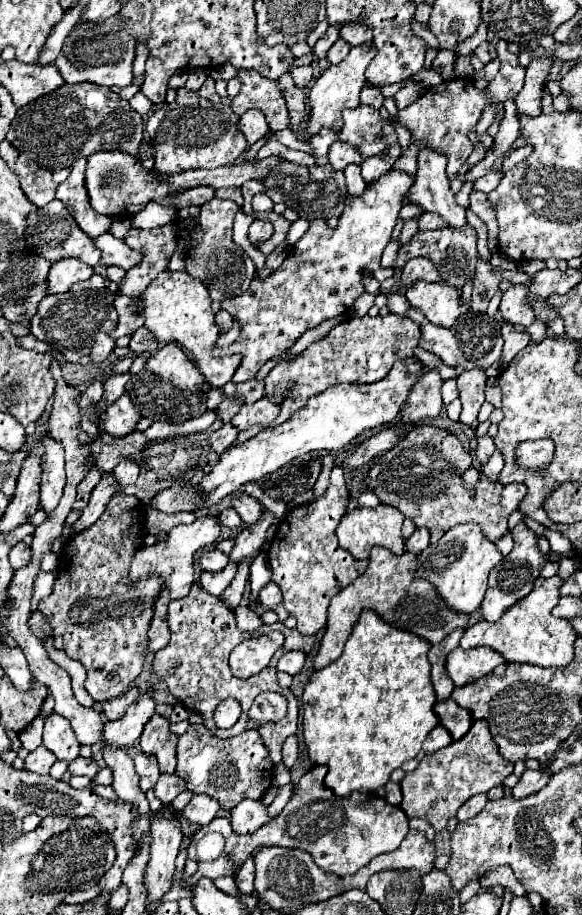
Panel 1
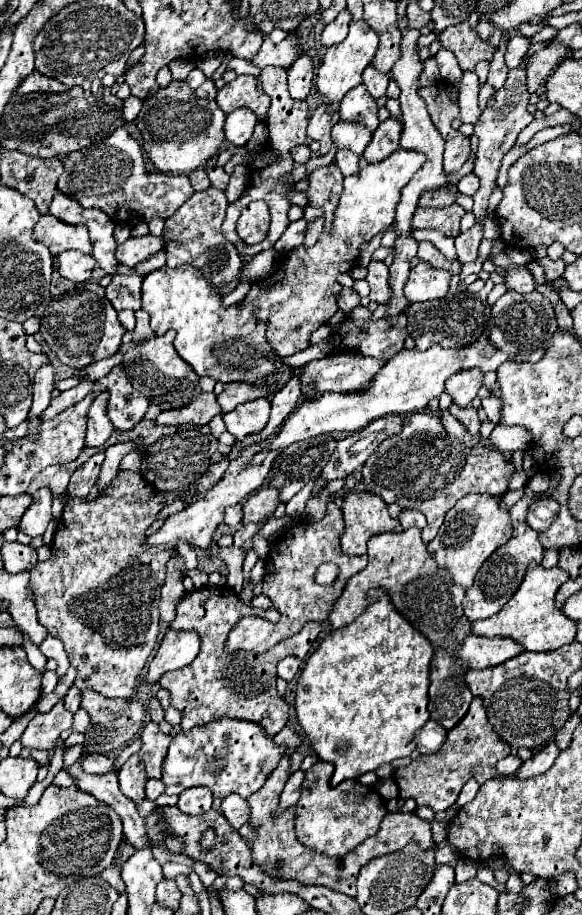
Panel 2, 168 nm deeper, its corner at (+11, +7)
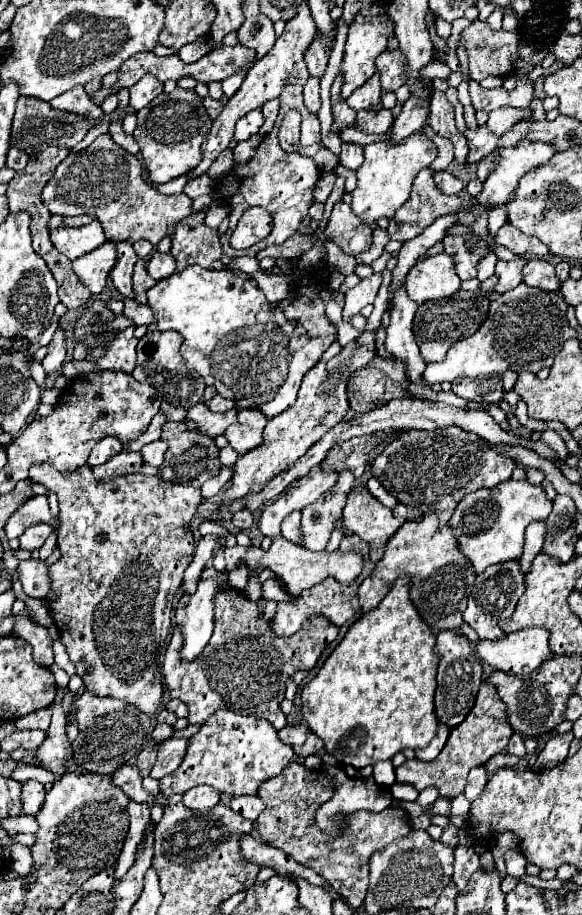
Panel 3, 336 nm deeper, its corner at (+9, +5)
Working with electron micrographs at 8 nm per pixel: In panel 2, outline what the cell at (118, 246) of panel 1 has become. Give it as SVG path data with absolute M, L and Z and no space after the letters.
M155 235L131 237L117 247L117 259L127 267L135 267L135 265L147 261L149 257L153 257L155 253L159 253L161 249L163 249L161 237L155 237Z

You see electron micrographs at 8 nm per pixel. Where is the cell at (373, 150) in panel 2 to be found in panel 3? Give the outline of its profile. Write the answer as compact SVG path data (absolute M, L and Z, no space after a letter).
M407 99L399 117L395 117L389 129L387 143L393 143L393 145L403 143L415 131L421 131L423 123L427 121L427 113L429 113L429 99L425 103L417 103L417 99Z

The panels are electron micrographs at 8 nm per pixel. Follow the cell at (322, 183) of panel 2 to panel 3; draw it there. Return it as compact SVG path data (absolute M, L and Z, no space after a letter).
M339 201L333 205L324 233L327 239L341 247L341 251L347 255L357 255L371 245L371 231L371 227L361 227L357 217L349 213L349 203Z

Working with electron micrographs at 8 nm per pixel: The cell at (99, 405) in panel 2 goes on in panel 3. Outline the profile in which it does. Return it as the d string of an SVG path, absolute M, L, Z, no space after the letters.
M107 435L107 437L103 437L103 439L99 439L99 441L95 443L95 447L91 449L91 455L89 455L89 461L87 461L87 463L89 463L89 465L101 465L101 463L105 463L109 457L121 453L121 449L123 449L123 443L121 443L117 437Z

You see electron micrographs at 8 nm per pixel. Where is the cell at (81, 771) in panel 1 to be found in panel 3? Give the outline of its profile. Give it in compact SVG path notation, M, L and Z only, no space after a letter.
M125 763L125 765L117 767L117 769L111 773L111 781L113 781L113 785L121 787L127 797L131 797L131 799L135 799L135 801L149 801L151 805L155 805L155 803L167 805L167 797L165 797L165 795L161 795L159 799L147 795L147 791L145 791L143 785L141 785L139 771L137 771L137 767L131 765L131 763Z

